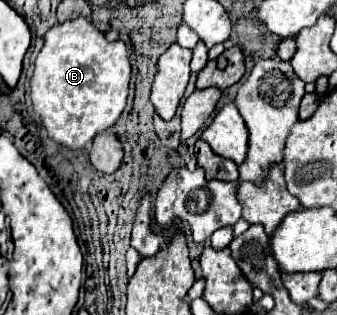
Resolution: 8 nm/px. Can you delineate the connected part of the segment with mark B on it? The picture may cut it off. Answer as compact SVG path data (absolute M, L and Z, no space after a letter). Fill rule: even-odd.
M76 18L54 24L46 32L30 78L30 98L34 112L42 118L54 142L70 150L84 150L96 134L116 124L126 106L128 84L130 60L126 44L120 40L108 42L88 18Z

